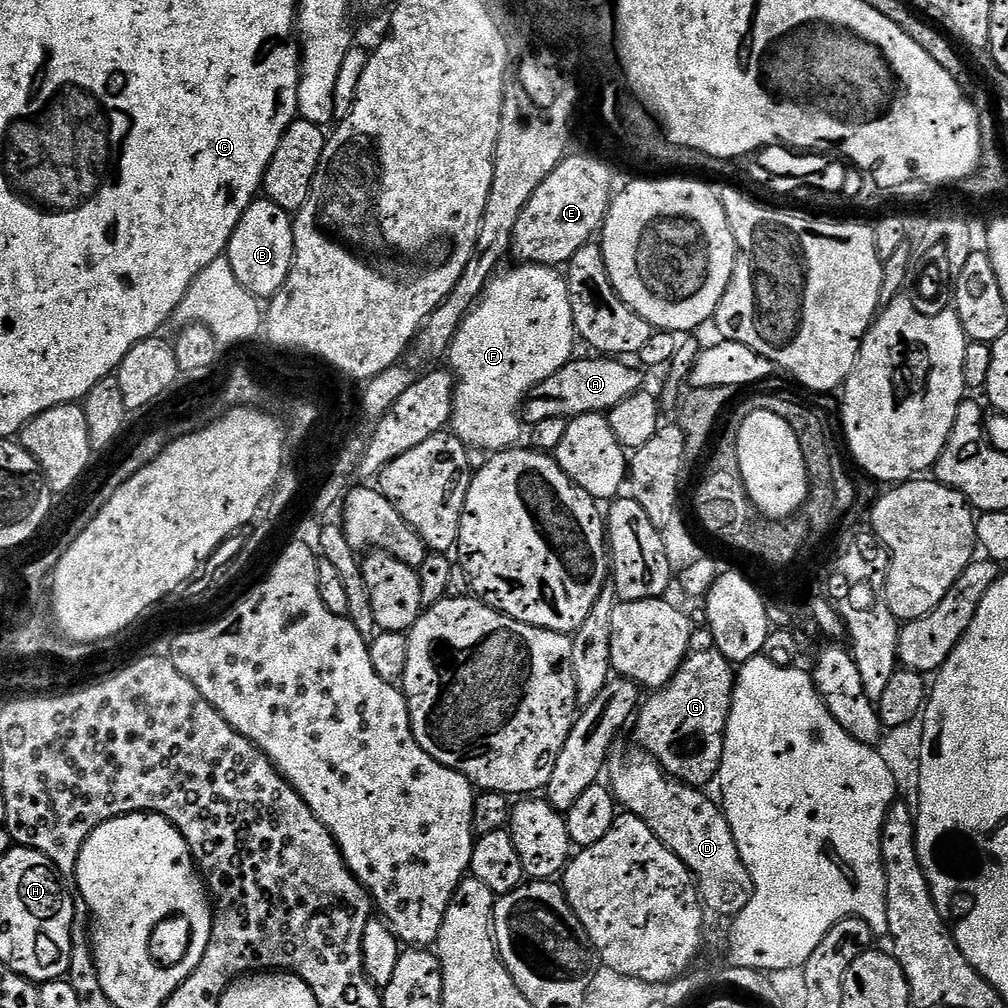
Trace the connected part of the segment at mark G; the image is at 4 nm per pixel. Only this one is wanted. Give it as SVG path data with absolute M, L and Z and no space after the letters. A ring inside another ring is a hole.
M708 646L705 652L693 651L669 684L643 701L634 720L636 732L643 751L652 753L669 776L693 786L717 779L737 675L734 664L717 647Z

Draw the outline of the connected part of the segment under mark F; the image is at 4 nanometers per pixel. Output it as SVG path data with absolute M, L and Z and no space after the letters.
M521 263L520 268L493 279L472 311L465 316L452 340L446 357L454 373L451 431L463 440L469 449L485 448L485 453L503 452L521 443L520 435L526 429L521 412L525 400L542 382L573 359L578 345L576 319L568 292L569 281L559 276L555 267Z

